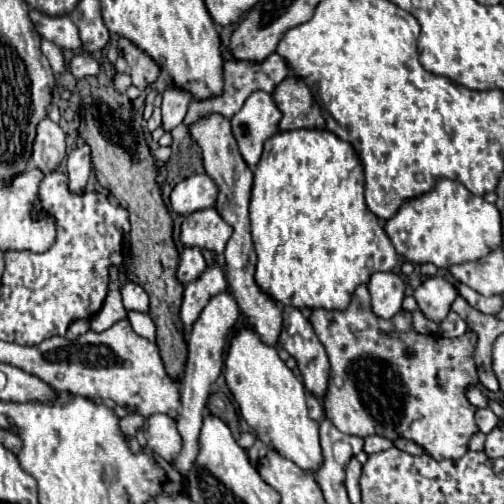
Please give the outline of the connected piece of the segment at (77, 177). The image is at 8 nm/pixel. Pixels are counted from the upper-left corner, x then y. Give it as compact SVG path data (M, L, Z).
M78 144L74 152L68 156L68 186L72 194L84 192L90 172L90 148L86 144Z

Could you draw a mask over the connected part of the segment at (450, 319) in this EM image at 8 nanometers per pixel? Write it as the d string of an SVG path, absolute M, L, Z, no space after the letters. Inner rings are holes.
M452 310L446 317L446 320L440 322L440 334L446 336L446 338L456 338L456 336L462 336L468 329L468 326L462 318L460 318Z

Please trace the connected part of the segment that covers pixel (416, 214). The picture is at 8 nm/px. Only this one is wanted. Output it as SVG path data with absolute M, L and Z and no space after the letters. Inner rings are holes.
M440 180L436 188L422 198L408 200L384 226L396 252L412 264L430 262L438 268L450 268L470 260L480 260L492 248L502 244L500 212L482 196L472 194L456 180Z

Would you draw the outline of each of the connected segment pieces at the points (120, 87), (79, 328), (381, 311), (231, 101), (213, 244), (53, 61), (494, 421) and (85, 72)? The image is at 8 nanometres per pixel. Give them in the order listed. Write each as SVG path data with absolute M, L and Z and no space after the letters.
M112 72L112 78L114 78L114 86L116 86L116 90L120 92L120 94L124 94L126 90L128 90L128 86L132 84L132 80L130 80L130 76L128 74L122 74L122 72Z
M74 320L74 322L68 326L66 338L68 338L68 340L76 340L80 334L88 332L88 328L90 328L90 320Z
M374 272L368 282L372 310L380 318L392 318L404 300L404 280L394 272Z
M272 52L272 54L270 54L266 60L262 60L262 62L244 62L244 60L238 62L238 60L228 60L228 62L224 64L224 92L222 92L222 96L216 96L216 98L204 100L204 102L192 100L192 104L188 106L184 124L186 124L186 126L192 126L192 124L196 124L200 118L210 116L212 113L218 113L226 118L232 118L232 116L242 108L242 104L246 102L246 98L248 98L252 92L264 90L264 92L270 94L270 92L288 76L288 72L290 72L290 68L288 68L286 60L284 60L280 54L276 54L276 52Z
M206 208L206 210L192 212L184 218L180 242L184 246L196 246L222 254L230 234L232 228L222 220L216 208Z
M42 40L42 52L44 52L44 56L48 58L48 62L50 62L50 66L52 66L52 70L54 70L56 74L62 74L62 72L66 70L64 54L62 54L62 50L60 50L56 44L52 44L50 40Z
M484 408L484 410L478 410L476 412L476 422L478 422L478 428L484 434L490 434L500 424L500 418L490 408Z
M74 54L68 62L68 72L78 80L86 76L96 76L98 68L98 62L90 54Z

